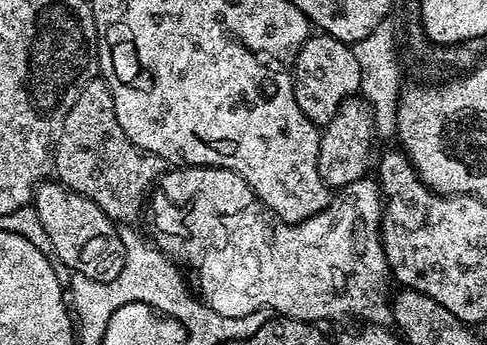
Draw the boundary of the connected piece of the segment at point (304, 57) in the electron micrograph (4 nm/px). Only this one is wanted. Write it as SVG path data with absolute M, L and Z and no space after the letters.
M319 31L308 37L295 57L293 70L295 102L315 125L326 127L339 114L341 103L359 93L361 67L357 67L357 55L348 42Z

